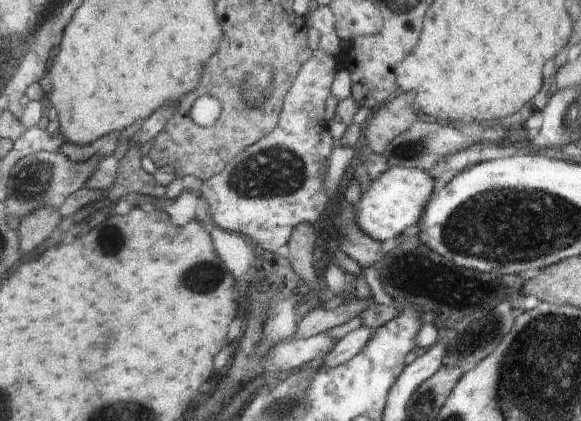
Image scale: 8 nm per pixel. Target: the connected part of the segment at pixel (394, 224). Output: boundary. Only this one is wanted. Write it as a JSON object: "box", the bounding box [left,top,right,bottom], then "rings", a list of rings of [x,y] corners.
{"box":[354,166,434,243],"rings":[[[390,166],[372,181],[368,189],[361,192],[359,202],[354,205],[356,224],[364,234],[381,243],[390,238],[399,238],[406,228],[417,224],[433,192],[434,179],[428,171],[416,167]]]}

